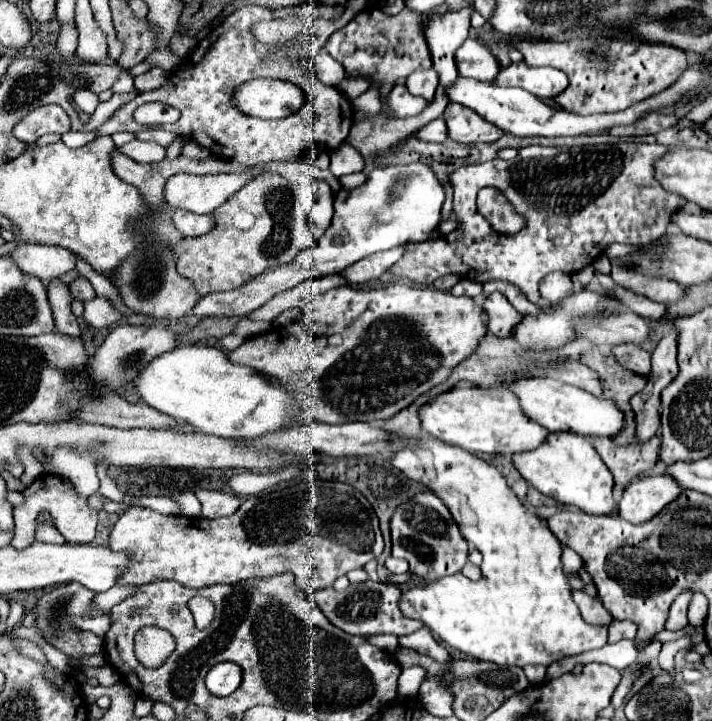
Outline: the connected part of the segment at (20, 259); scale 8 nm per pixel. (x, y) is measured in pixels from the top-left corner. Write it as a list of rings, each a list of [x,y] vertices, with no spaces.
[[[26,244],[18,246],[10,258],[18,264],[18,268],[26,274],[38,276],[44,284],[50,278],[62,276],[64,272],[76,266],[76,256],[60,246],[40,246],[40,244]]]

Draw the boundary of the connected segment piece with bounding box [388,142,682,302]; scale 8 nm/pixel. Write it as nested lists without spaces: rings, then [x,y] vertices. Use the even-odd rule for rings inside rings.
[[[616,142],[616,144],[598,144],[598,146],[584,146],[584,148],[548,148],[548,146],[526,146],[518,150],[518,156],[510,162],[506,160],[490,160],[490,162],[482,162],[482,164],[474,164],[474,166],[462,166],[456,172],[450,174],[450,182],[454,188],[454,216],[456,220],[462,224],[456,232],[448,234],[448,236],[440,236],[436,240],[428,240],[422,244],[406,244],[406,252],[404,256],[388,270],[394,278],[402,278],[402,280],[410,280],[416,282],[420,286],[430,286],[436,278],[446,276],[446,274],[456,274],[456,276],[464,276],[464,278],[472,278],[476,282],[488,282],[488,280],[506,280],[510,284],[516,284],[524,290],[524,294],[536,302],[536,294],[538,294],[538,284],[544,276],[548,276],[550,272],[564,272],[564,274],[574,274],[586,266],[590,266],[600,254],[604,254],[604,250],[618,242],[618,244],[650,244],[650,240],[658,240],[662,234],[666,234],[668,228],[668,220],[670,216],[676,212],[676,208],[680,206],[680,198],[676,194],[670,194],[666,190],[662,190],[662,186],[654,180],[654,168],[652,162],[656,158],[662,156],[662,152],[666,152],[666,146],[660,144],[634,144],[634,142]],[[492,186],[498,188],[500,192],[506,192],[506,200],[510,200],[510,204],[514,204],[514,212],[518,212],[518,216],[526,216],[526,228],[522,228],[522,232],[518,232],[518,236],[498,236],[498,232],[494,232],[494,228],[490,228],[490,222],[484,220],[484,216],[478,212],[476,208],[476,194],[478,190]]]

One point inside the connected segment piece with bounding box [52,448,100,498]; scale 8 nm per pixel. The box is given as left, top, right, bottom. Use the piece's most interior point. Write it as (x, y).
(80, 469)

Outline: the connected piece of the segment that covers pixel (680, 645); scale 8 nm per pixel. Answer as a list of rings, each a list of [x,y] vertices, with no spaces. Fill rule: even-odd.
[[[679,638],[675,641],[664,643],[658,656],[658,664],[663,670],[674,670],[675,655],[682,649],[690,647],[690,638]]]

